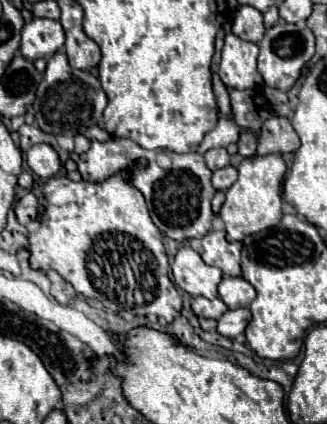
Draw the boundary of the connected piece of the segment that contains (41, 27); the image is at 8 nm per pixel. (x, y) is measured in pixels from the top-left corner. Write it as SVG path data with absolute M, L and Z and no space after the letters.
M33 19L23 27L21 33L21 55L29 61L47 59L57 53L65 43L65 33L59 21Z

